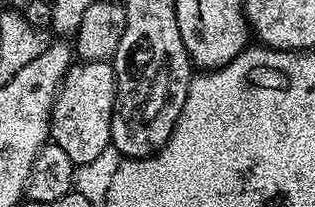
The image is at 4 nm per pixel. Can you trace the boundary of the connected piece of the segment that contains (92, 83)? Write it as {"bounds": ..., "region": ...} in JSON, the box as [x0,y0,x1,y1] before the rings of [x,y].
{"bounds":[50,61,115,168],"region":[[[76,61],[67,70],[51,109],[50,141],[65,151],[77,168],[95,162],[111,146],[111,113],[115,103],[115,68],[110,61]]]}

